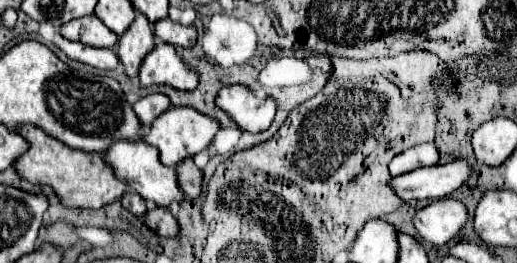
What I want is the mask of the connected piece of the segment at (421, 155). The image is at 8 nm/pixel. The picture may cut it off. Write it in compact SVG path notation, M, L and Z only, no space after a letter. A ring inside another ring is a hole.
M421 143L417 147L411 147L399 155L395 155L389 163L389 173L391 177L409 173L419 167L433 167L439 161L439 151L433 143Z

